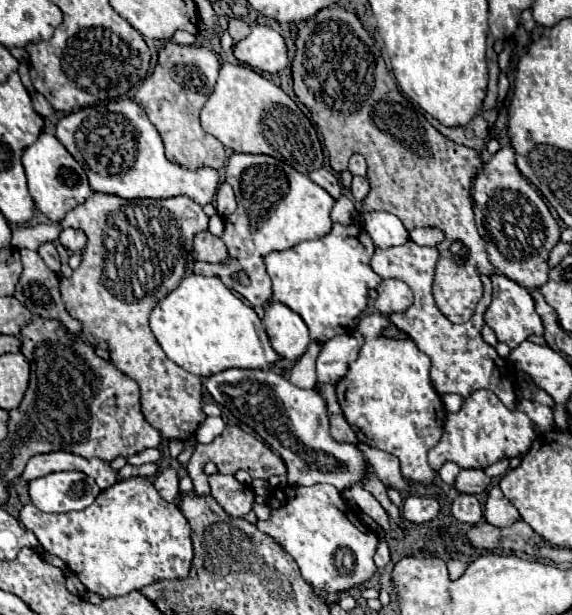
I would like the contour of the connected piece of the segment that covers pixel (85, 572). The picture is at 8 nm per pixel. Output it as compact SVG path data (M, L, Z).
M131 477L117 481L109 489L101 491L95 503L83 511L71 511L63 515L51 515L37 511L33 503L21 509L23 525L35 533L39 543L51 555L63 559L63 563L79 577L87 591L97 593L103 599L121 597L131 591L139 591L145 585L163 579L183 579L189 575L191 559L193 559L193 545L189 537L189 523L179 511L175 503L167 503L155 491L153 483L143 477Z

